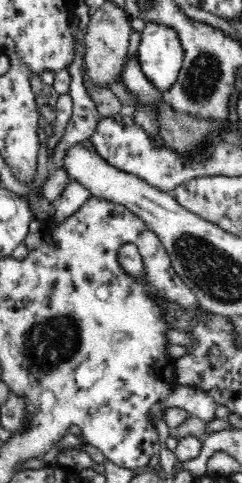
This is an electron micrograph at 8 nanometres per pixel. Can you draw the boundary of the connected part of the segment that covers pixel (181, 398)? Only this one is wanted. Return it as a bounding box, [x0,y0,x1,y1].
[163,384,219,422]

